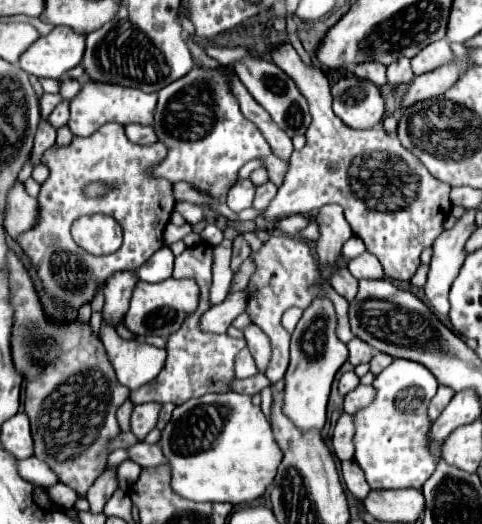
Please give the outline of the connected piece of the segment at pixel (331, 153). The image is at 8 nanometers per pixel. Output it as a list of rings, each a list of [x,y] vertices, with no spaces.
[[[291,44],[275,48],[271,52],[271,56],[273,56],[273,62],[285,74],[289,74],[289,78],[293,78],[293,82],[297,84],[301,94],[307,98],[313,122],[305,134],[307,144],[303,146],[303,150],[293,152],[285,180],[279,186],[275,198],[265,208],[263,218],[267,222],[277,222],[291,214],[311,214],[313,210],[319,210],[325,204],[339,204],[345,210],[345,218],[347,218],[349,226],[353,228],[355,236],[359,236],[365,242],[365,248],[371,254],[375,254],[377,260],[381,262],[385,276],[399,280],[399,282],[411,280],[411,276],[419,268],[421,252],[425,248],[431,248],[435,238],[441,236],[441,232],[445,230],[443,222],[451,212],[451,198],[449,198],[451,186],[433,178],[427,172],[427,168],[421,164],[421,160],[415,158],[407,148],[401,146],[397,134],[385,132],[385,128],[381,124],[377,124],[369,130],[353,130],[353,128],[345,126],[331,112],[331,92],[329,92],[327,76],[317,66],[315,68],[305,66]]]

